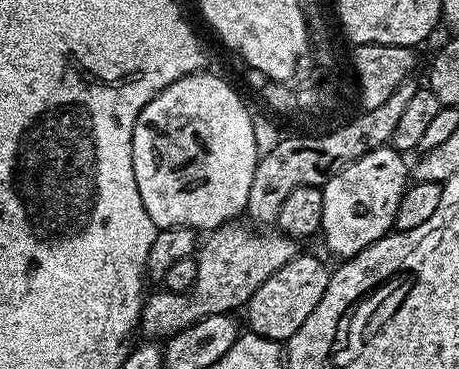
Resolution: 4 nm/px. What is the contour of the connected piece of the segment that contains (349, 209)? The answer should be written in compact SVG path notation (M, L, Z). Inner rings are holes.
M389 145L380 149L372 149L368 153L364 153L364 157L360 157L355 163L349 163L347 167L340 169L329 181L322 184L324 217L320 235L321 238L326 238L327 249L332 254L339 255L339 260L351 259L377 239L382 239L394 231L396 209L400 209L400 197L406 192L408 186L408 163L406 167L406 163L402 159L405 159L403 152L395 151Z

